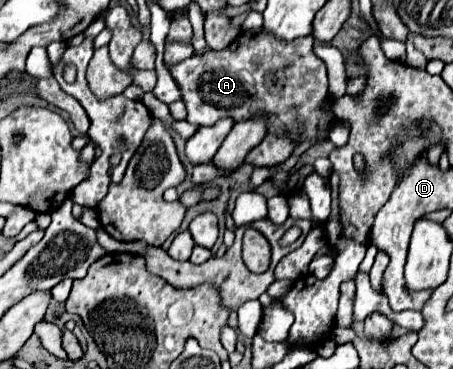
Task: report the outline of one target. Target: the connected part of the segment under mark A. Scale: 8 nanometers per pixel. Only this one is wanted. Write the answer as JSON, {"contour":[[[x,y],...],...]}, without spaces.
{"contour":[[[265,29],[241,31],[239,37],[221,51],[209,49],[165,67],[181,89],[187,121],[193,125],[213,125],[223,117],[243,121],[257,115],[267,121],[269,133],[287,135],[291,131],[291,137],[299,141],[313,139],[335,125],[333,115],[323,109],[329,97],[327,69],[313,53],[311,35],[285,43],[271,37]]]}

